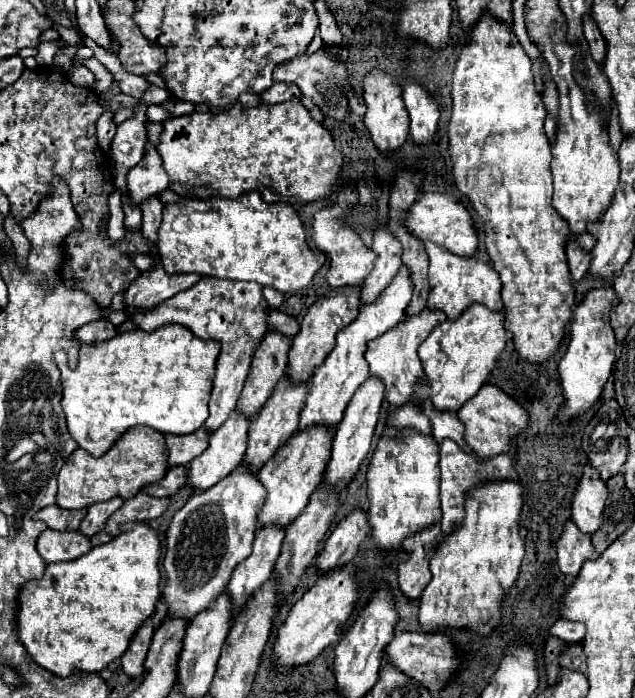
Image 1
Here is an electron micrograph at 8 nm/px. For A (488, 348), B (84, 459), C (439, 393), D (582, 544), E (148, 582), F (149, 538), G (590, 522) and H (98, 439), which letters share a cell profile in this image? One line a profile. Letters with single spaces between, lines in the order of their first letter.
A C
B
D
E F
G
H

